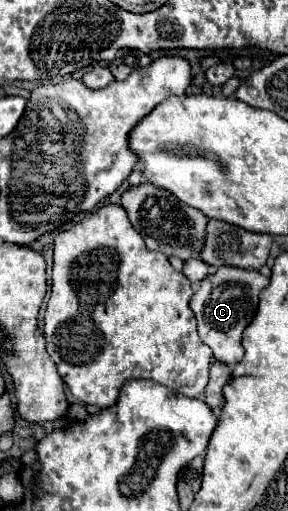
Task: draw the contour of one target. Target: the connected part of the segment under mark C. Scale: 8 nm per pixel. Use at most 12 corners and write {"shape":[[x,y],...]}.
{"shape":[[213,270],[189,300],[213,358],[235,366],[269,278]]}

